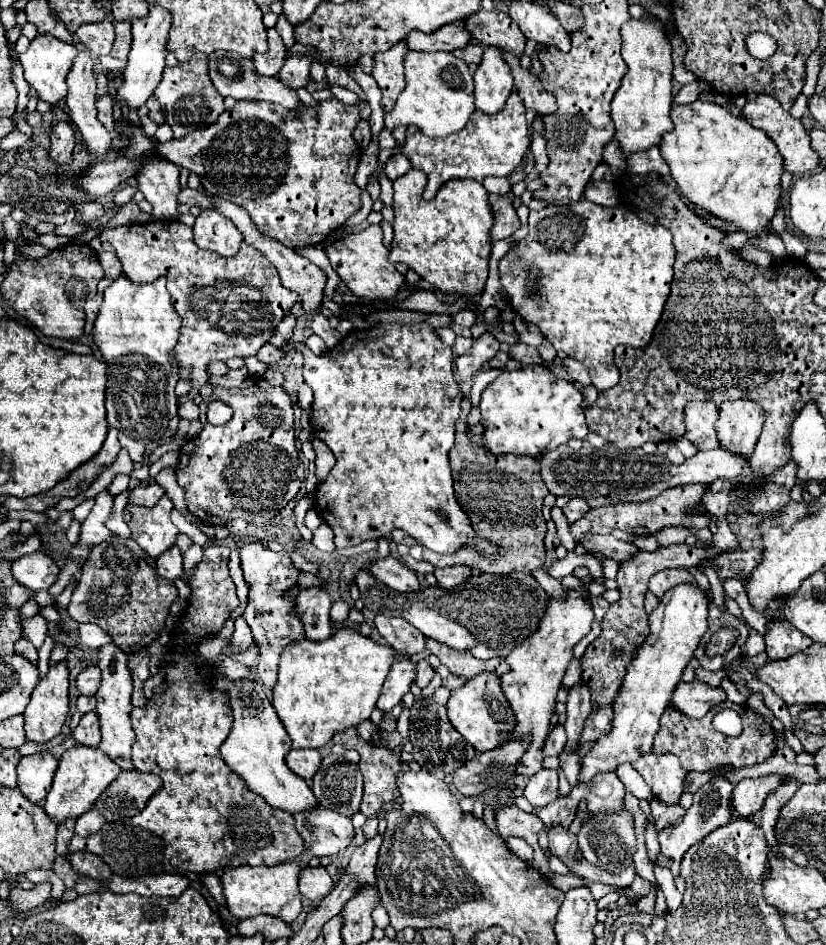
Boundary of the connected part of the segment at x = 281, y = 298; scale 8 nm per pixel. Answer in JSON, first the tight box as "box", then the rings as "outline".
{"box":[100,220,298,388],"outline":[[[164,220],[164,222],[150,222],[142,226],[120,226],[108,232],[102,232],[100,238],[104,238],[116,252],[116,256],[122,262],[122,268],[126,276],[137,284],[152,283],[160,276],[168,278],[168,292],[172,296],[172,304],[180,310],[182,328],[180,338],[174,348],[174,356],[178,362],[180,378],[188,380],[192,388],[200,388],[208,384],[208,364],[212,360],[226,362],[228,358],[240,356],[256,356],[258,350],[270,340],[274,326],[290,312],[292,304],[298,300],[298,296],[292,290],[286,290],[278,278],[276,268],[270,260],[266,260],[262,254],[258,254],[252,246],[242,242],[240,250],[232,258],[224,258],[220,254],[214,254],[210,250],[202,250],[194,244],[192,228],[182,224],[180,220]]]}

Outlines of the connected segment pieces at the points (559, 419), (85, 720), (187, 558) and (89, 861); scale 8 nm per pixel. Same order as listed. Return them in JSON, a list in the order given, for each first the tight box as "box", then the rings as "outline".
[{"box":[480,364,588,456],"outline":[[[538,364],[514,372],[504,370],[482,392],[480,412],[484,424],[484,448],[494,454],[540,456],[546,450],[566,444],[570,438],[584,440],[588,434],[580,390],[574,382],[556,378],[550,368]]]},{"box":[72,712,102,746],"outline":[[[86,712],[86,714],[80,718],[80,724],[74,728],[72,736],[76,738],[78,744],[98,746],[100,740],[102,740],[100,726],[98,726],[98,714],[96,714],[96,712]]]},{"box":[184,544,202,570],"outline":[[[192,544],[188,550],[186,550],[186,554],[184,554],[184,570],[192,570],[200,560],[202,560],[202,546],[198,546],[198,544]]]},{"box":[70,852,110,880],"outline":[[[74,852],[70,856],[70,862],[72,862],[72,868],[94,878],[94,880],[106,880],[110,876],[110,866],[96,854],[92,852]]]}]

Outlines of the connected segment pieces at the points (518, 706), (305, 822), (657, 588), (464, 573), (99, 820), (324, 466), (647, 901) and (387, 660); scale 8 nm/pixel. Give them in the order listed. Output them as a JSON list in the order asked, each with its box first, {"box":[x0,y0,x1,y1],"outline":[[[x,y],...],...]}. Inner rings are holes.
[{"box":[500,588,594,786],"outline":[[[582,588],[568,590],[568,600],[556,602],[550,600],[550,610],[546,610],[546,618],[542,618],[542,626],[538,632],[534,632],[522,646],[516,646],[512,654],[506,658],[510,664],[510,672],[500,676],[502,692],[516,716],[516,724],[512,732],[502,734],[506,742],[522,742],[524,738],[530,738],[528,750],[522,754],[522,760],[516,764],[514,774],[510,776],[510,786],[516,786],[520,780],[532,778],[542,768],[542,746],[546,740],[546,732],[550,728],[550,718],[554,714],[556,706],[556,692],[562,684],[562,678],[566,674],[566,668],[572,660],[572,648],[584,638],[584,634],[590,632],[590,624],[594,620],[594,614],[590,606],[586,604],[588,592]]]},{"box":[294,806,354,858],"outline":[[[318,806],[314,810],[304,810],[294,816],[296,830],[304,840],[304,848],[310,850],[316,858],[328,858],[344,850],[352,838],[354,828],[350,818]]]},{"box":[650,568,694,598],"outline":[[[668,568],[668,570],[660,570],[656,572],[652,578],[650,578],[650,590],[662,598],[662,594],[682,582],[694,582],[694,578],[686,572],[686,570],[680,570],[680,568]]]},{"box":[434,564,472,588],"outline":[[[462,564],[434,570],[434,576],[438,578],[438,586],[442,586],[442,588],[454,588],[454,586],[462,584],[470,574],[472,574],[472,568],[462,566]]]},{"box":[74,810,104,838],"outline":[[[88,810],[86,814],[82,814],[78,820],[76,820],[76,830],[74,830],[74,834],[78,834],[78,836],[82,836],[82,838],[88,838],[88,836],[92,836],[92,834],[96,834],[102,826],[104,826],[104,818],[102,818],[102,814],[98,814],[96,810]]]},{"box":[314,440,336,482],"outline":[[[314,440],[314,450],[316,450],[316,478],[322,482],[330,474],[330,470],[334,468],[336,458],[324,442]]]},{"box":[632,892,656,914],"outline":[[[650,892],[648,896],[638,898],[638,900],[632,904],[632,910],[640,910],[640,912],[654,914],[654,898],[656,898],[656,894],[654,894],[654,892]]]},{"box":[272,628,400,748],"outline":[[[340,628],[322,642],[306,638],[292,642],[282,652],[272,700],[292,738],[292,748],[320,748],[330,742],[334,732],[370,718],[382,682],[398,658],[400,652],[392,646],[378,644],[352,628]]]}]

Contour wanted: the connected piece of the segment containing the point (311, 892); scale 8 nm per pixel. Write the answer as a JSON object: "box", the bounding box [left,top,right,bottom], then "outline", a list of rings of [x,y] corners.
{"box":[298,866,334,902],"outline":[[[318,866],[318,868],[304,868],[300,872],[300,880],[298,880],[298,886],[300,886],[300,894],[312,902],[318,902],[322,900],[334,886],[334,880],[330,878],[328,870],[324,866]]]}

